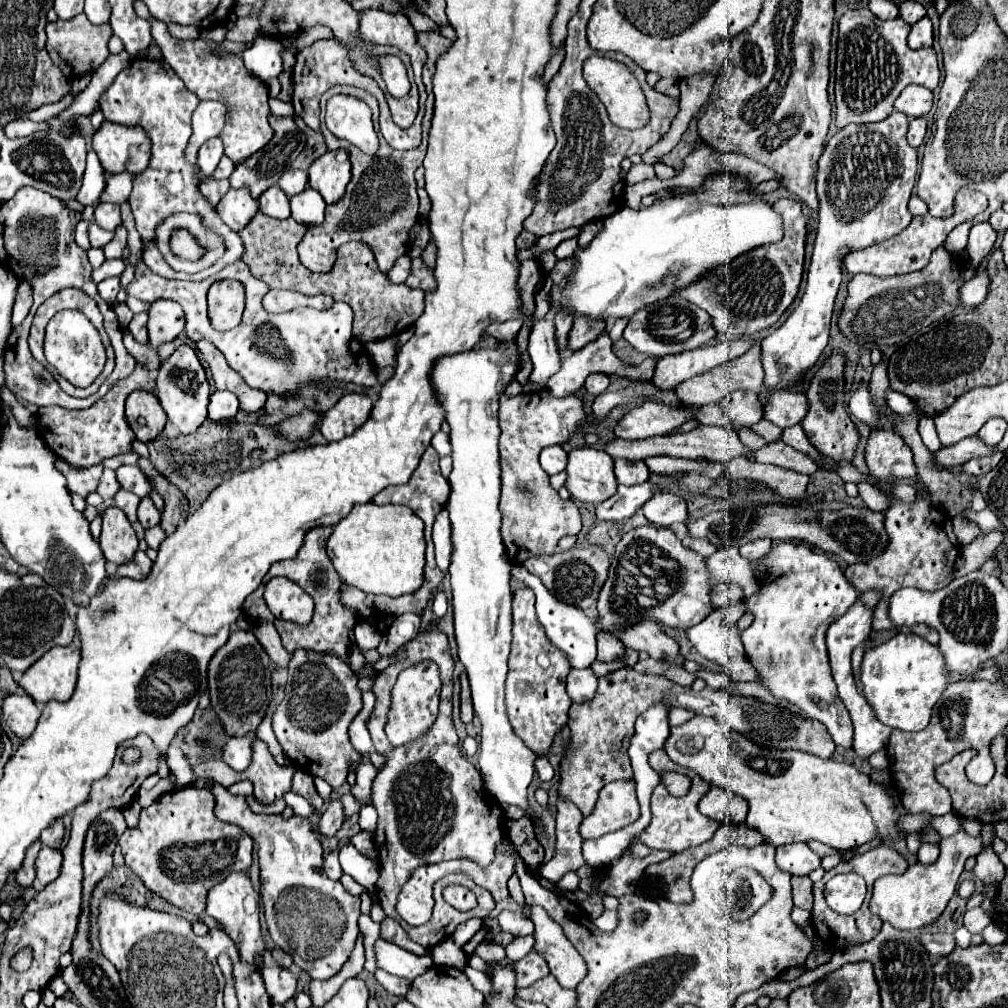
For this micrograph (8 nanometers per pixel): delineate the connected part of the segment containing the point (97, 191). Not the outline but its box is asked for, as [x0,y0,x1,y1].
[77,150,105,206]

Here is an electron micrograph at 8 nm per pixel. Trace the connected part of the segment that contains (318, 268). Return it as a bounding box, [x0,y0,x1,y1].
[299,124,427,272]

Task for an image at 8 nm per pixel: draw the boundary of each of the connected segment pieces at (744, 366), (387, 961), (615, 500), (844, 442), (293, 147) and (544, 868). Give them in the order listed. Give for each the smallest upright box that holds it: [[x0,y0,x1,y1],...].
[[677,346,763,406],[375,940,433,982],[597,482,655,522],[800,352,859,464],[229,116,305,200],[537,800,585,882]]

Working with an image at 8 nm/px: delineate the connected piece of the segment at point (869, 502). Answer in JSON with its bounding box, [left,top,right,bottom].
[857,483,889,512]

